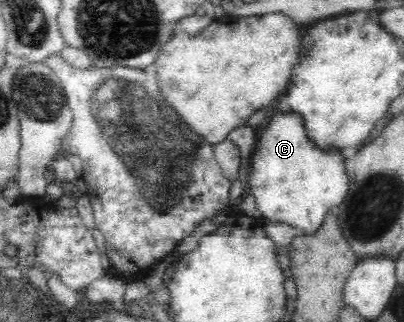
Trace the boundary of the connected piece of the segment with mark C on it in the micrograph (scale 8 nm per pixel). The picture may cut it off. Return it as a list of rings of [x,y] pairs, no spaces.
[[[272,114],[269,123],[258,130],[248,183],[262,217],[312,235],[320,229],[325,216],[344,201],[350,179],[340,149],[321,151],[307,139],[303,127],[298,114]]]

